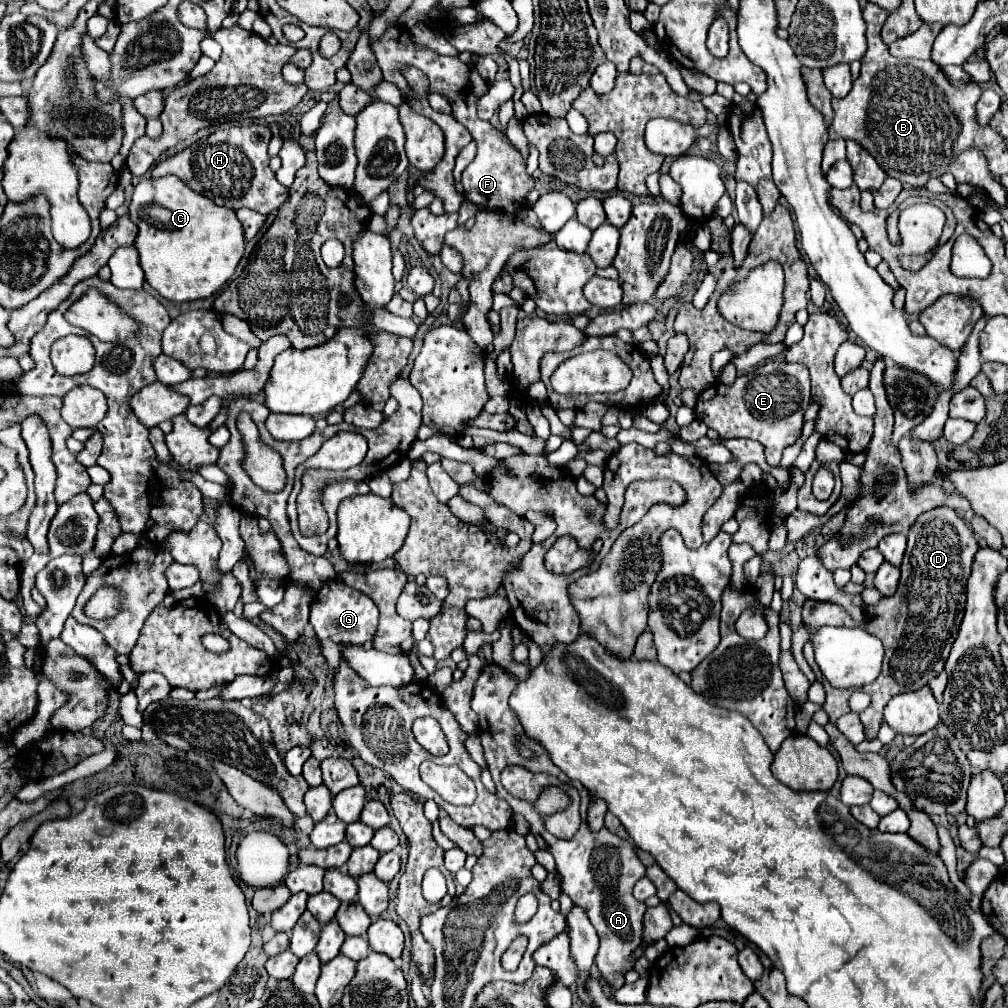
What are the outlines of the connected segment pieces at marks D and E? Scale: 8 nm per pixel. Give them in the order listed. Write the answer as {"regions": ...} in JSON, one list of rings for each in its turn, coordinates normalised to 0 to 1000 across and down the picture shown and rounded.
{"regions":[[[[927,503],[915,509],[901,527],[891,586],[885,592],[875,592],[869,602],[859,602],[855,616],[847,616],[843,608],[829,598],[800,594],[796,600],[796,618],[804,628],[810,628],[815,620],[853,622],[863,630],[869,630],[877,640],[877,656],[871,674],[853,684],[865,691],[861,703],[853,707],[861,735],[869,733],[875,719],[875,703],[887,689],[913,684],[937,666],[937,658],[956,612],[958,576],[968,547],[970,537],[952,511],[942,503]]],[[[762,358],[744,370],[732,372],[726,384],[712,380],[712,382],[706,382],[704,386],[700,386],[692,394],[690,412],[702,424],[710,426],[714,434],[744,434],[744,436],[754,438],[760,443],[760,457],[766,463],[770,463],[770,461],[774,461],[776,447],[794,436],[796,424],[798,424],[798,408],[804,404],[804,396],[806,396],[804,372],[798,362],[780,360],[780,358]]]]}

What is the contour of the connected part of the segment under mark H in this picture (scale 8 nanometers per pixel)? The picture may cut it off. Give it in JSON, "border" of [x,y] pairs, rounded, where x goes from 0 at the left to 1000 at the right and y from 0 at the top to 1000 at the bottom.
{"border":[[[242,124],[214,130],[202,138],[196,138],[173,156],[159,160],[151,168],[151,176],[157,178],[163,174],[175,174],[190,189],[210,197],[214,203],[228,205],[232,209],[238,205],[246,205],[266,213],[274,209],[282,199],[286,199],[286,186],[278,184],[270,168],[266,166],[268,136],[270,132],[264,124]]]}

